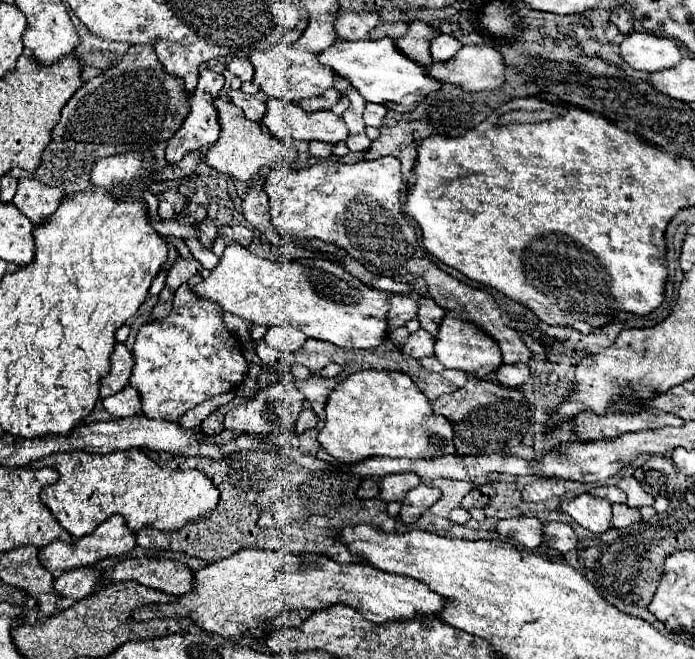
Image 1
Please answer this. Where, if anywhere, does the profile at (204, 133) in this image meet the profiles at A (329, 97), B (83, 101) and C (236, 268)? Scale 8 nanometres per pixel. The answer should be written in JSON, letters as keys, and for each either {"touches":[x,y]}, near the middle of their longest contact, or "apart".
{"A":"apart","B":{"touches":[183,122]},"C":"apart"}

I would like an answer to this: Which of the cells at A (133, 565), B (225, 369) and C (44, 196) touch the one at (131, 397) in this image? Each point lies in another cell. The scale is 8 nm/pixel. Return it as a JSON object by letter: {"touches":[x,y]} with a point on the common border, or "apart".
{"A":"apart","B":{"touches":[138,394]},"C":"apart"}

